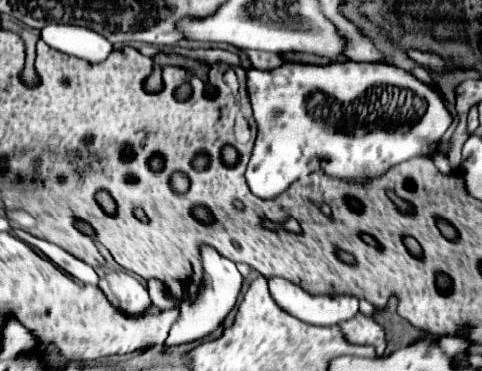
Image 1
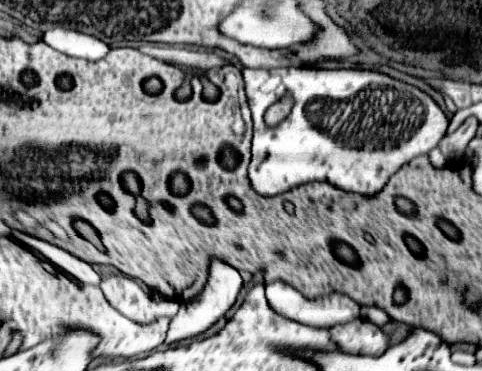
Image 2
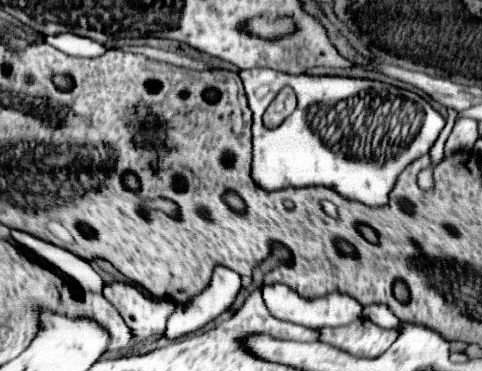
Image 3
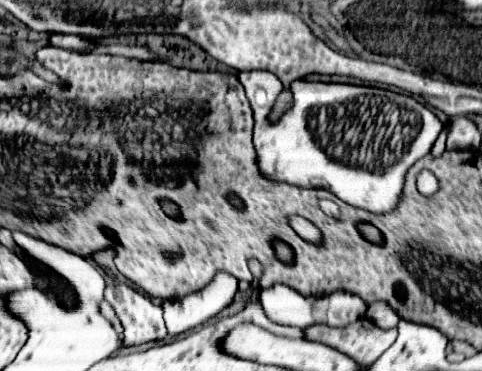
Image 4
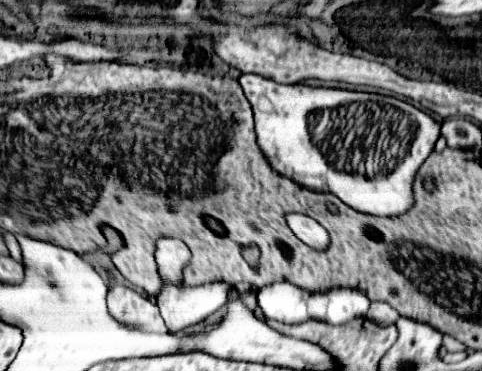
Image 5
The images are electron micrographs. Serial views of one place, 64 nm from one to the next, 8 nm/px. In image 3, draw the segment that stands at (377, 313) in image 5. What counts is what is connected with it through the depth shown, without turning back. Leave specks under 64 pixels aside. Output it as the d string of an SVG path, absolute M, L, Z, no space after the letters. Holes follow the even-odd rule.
M372 304L372 306L366 306L364 308L364 318L372 320L374 324L378 324L380 328L396 328L400 324L400 320L396 320L396 316L386 310L384 304Z

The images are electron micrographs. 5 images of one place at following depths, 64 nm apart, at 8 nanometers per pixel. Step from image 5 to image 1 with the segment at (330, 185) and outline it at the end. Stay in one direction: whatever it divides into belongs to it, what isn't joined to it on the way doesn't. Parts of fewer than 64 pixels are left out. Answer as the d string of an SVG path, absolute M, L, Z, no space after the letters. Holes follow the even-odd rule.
M348 60L326 66L284 62L274 70L250 68L248 94L258 122L258 138L248 162L246 182L250 192L258 198L276 198L302 174L316 168L328 172L330 176L340 176L342 180L378 176L404 160L434 152L442 134L454 120L442 100L442 94L432 84L422 82L414 74L390 64L358 64ZM358 114L366 114L360 124L354 122L354 116Z

